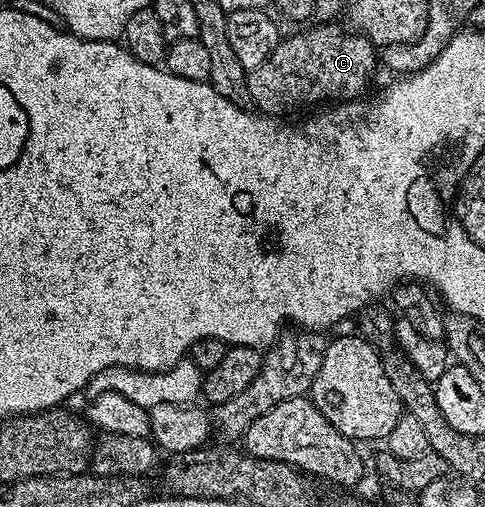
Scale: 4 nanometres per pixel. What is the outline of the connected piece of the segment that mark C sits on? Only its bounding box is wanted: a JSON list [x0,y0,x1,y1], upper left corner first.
[247,25,378,117]

